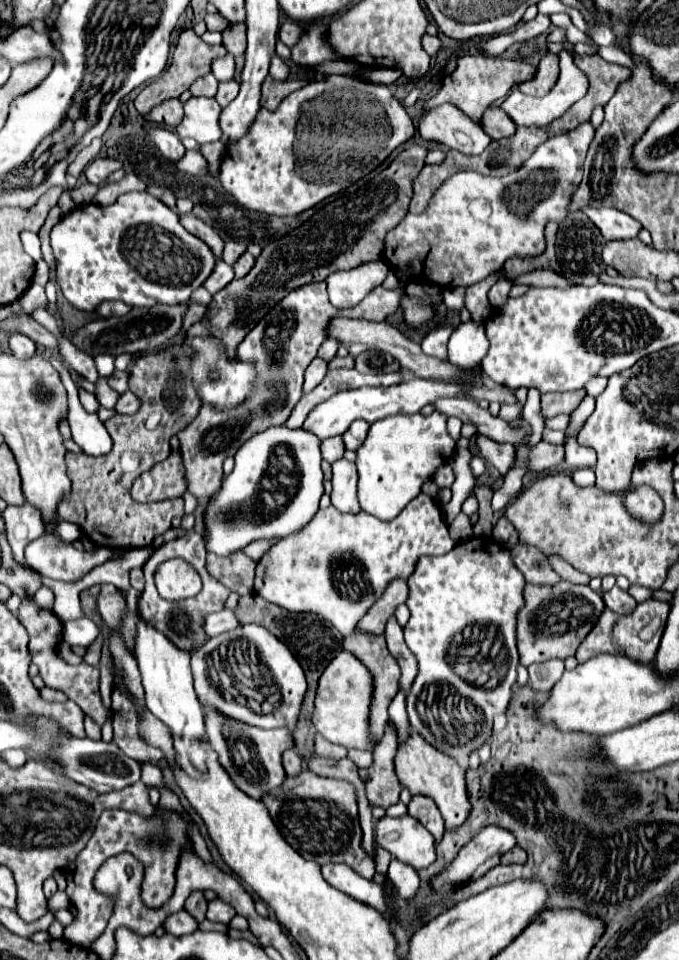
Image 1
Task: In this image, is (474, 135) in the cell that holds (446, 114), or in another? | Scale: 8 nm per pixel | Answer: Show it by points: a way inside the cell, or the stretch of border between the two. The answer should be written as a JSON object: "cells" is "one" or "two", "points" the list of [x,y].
{"cells":"one","points":[[460,124]]}

